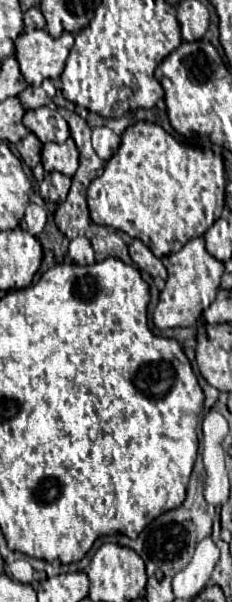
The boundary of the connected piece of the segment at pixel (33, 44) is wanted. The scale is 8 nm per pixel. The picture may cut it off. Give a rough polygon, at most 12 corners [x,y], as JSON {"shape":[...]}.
{"shape":[[46,29],[16,39],[16,59],[28,85],[60,79],[72,33]]}

